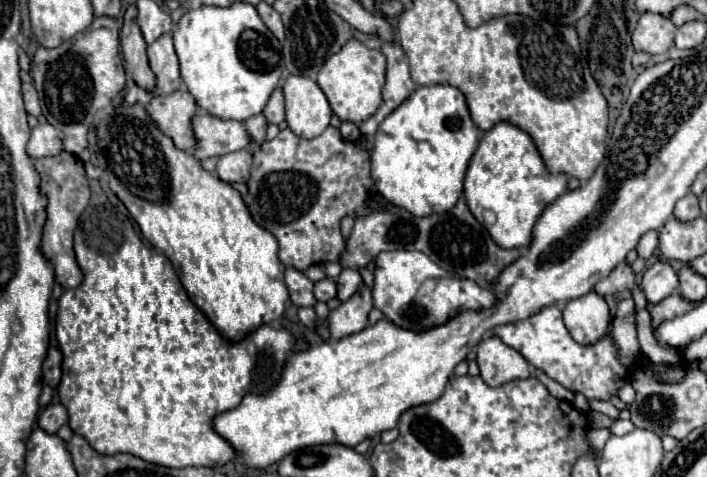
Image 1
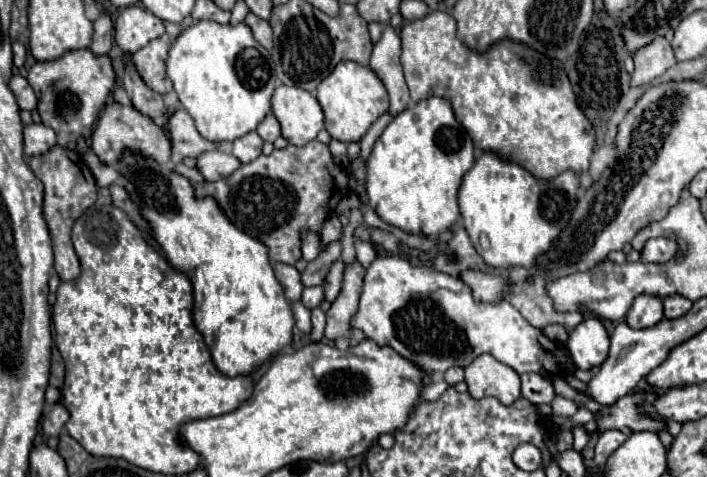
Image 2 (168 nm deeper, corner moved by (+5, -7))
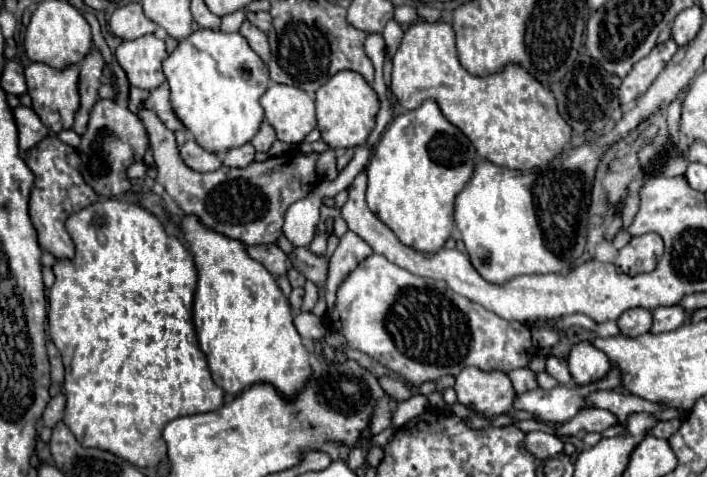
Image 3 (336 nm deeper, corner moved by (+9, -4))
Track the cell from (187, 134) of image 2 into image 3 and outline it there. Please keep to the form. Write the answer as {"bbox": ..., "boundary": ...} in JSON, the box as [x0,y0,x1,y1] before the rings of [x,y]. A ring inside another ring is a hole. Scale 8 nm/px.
{"bbox":[142,87,182,131],"boundary":[[[156,87],[156,89],[150,91],[150,95],[142,101],[142,105],[144,105],[146,109],[154,111],[154,113],[160,117],[160,121],[162,121],[168,129],[176,131],[176,129],[182,127],[182,123],[180,123],[178,117],[174,115],[168,97],[170,97],[170,91],[168,91],[166,87]]]}

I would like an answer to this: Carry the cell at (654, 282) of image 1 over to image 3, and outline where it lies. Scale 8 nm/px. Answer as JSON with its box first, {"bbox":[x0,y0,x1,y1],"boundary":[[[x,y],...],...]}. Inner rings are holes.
{"bbox":[618,309,652,337],"boundary":[[[628,309],[618,319],[620,335],[638,337],[640,333],[648,333],[652,327],[652,313],[648,309]]]}

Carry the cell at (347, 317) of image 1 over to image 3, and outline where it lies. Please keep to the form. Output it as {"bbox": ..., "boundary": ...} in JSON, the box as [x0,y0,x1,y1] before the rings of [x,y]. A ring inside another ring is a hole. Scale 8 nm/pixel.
{"bbox":[324,231,372,307],"boundary":[[[346,231],[346,235],[338,241],[336,251],[328,259],[328,277],[324,287],[328,307],[332,307],[336,301],[336,289],[340,287],[340,281],[344,281],[344,277],[368,255],[372,255],[372,247],[354,231]]]}

